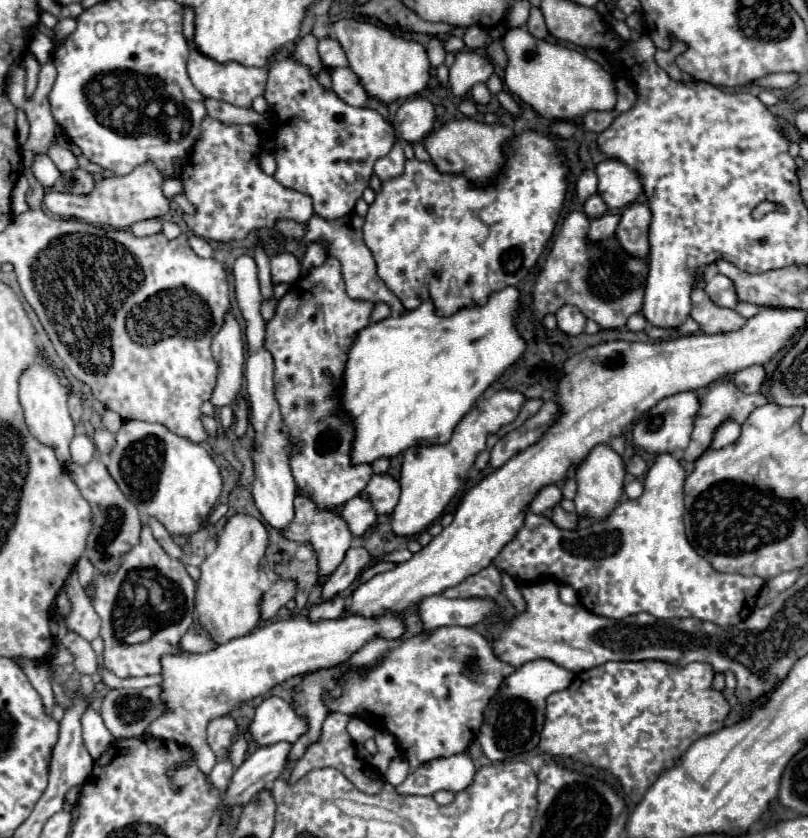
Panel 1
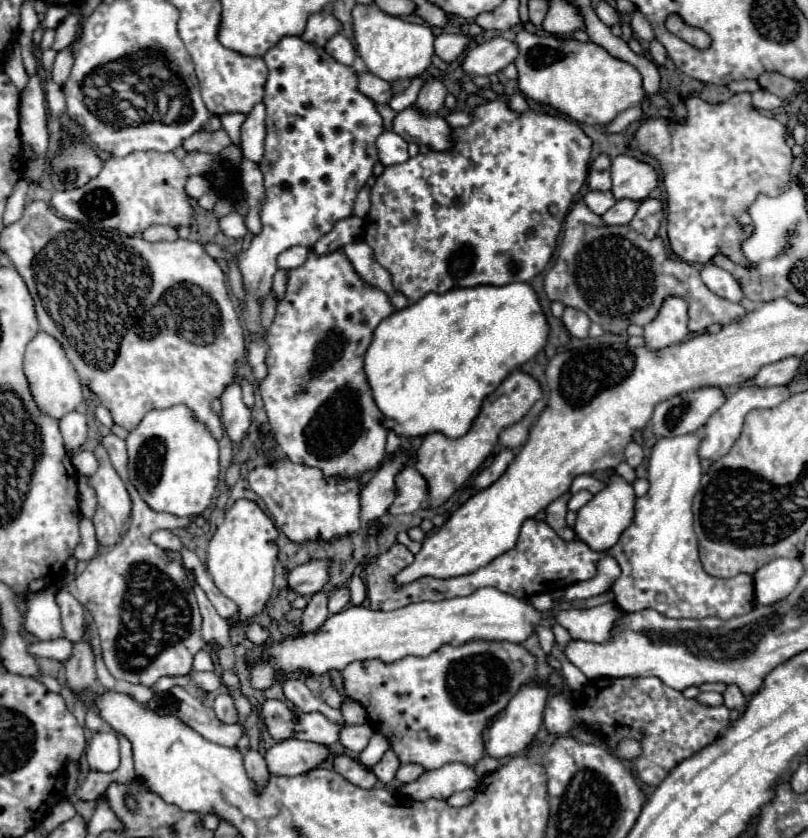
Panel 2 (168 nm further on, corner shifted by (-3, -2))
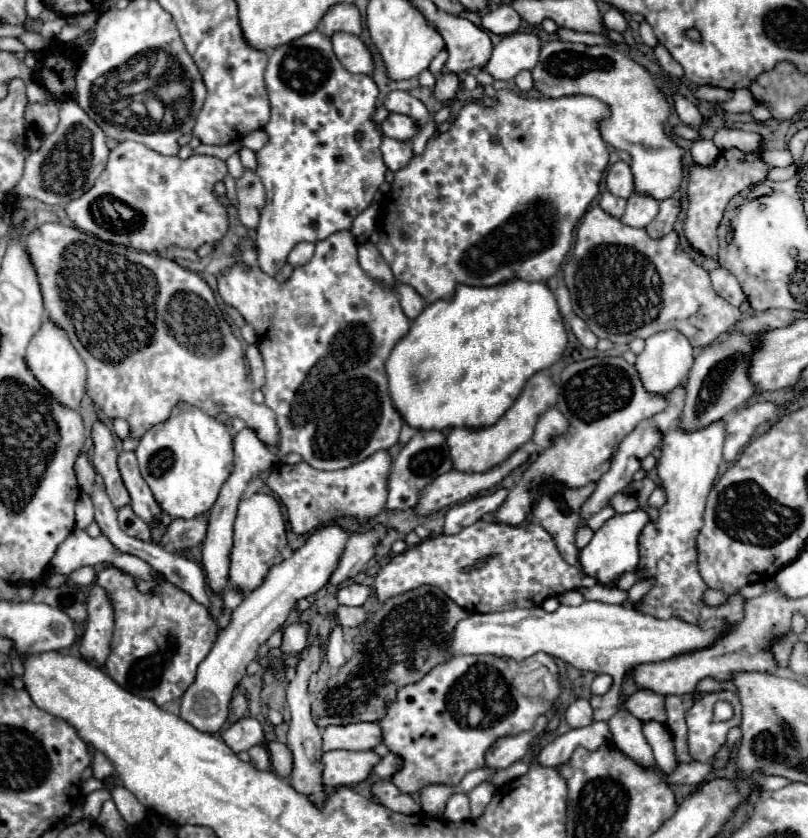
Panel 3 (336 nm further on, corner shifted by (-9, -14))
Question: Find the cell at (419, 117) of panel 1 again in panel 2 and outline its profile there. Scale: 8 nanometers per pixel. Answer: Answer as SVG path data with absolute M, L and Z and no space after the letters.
M431 78L421 88L415 106L423 106L423 110L427 110L427 114L435 114L435 112L439 112L443 108L445 94L447 94L445 84L441 80L437 80L437 78Z

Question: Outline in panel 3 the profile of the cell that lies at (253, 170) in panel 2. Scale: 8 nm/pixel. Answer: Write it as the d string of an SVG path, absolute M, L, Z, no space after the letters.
M241 148L241 150L239 150L239 156L241 156L241 162L243 162L243 166L245 166L247 170L255 170L255 168L257 168L257 156L255 156L253 150Z

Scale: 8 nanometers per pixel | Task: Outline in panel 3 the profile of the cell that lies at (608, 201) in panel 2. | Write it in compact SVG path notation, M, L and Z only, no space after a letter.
M605 192L605 194L601 196L601 200L599 200L599 206L601 206L601 210L605 210L607 214L619 218L619 216L625 212L627 200L625 200L625 198L617 198L617 196Z

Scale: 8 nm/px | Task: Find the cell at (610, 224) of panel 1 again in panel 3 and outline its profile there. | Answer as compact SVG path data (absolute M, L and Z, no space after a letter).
M631 194L631 198L627 200L627 210L619 220L625 222L625 226L645 228L657 216L657 212L659 212L659 202L655 198Z

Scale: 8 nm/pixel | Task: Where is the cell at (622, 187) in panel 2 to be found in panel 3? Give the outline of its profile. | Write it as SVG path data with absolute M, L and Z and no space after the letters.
M551 40L543 44L539 62L531 74L535 88L545 98L583 94L605 102L609 106L609 116L599 122L599 132L607 144L631 154L635 194L649 194L655 200L673 196L683 178L683 150L677 148L665 134L663 124L669 116L669 102L653 76L641 64L609 46L585 46Z

